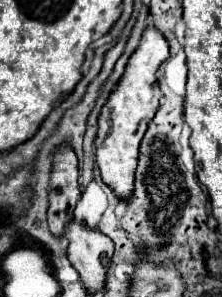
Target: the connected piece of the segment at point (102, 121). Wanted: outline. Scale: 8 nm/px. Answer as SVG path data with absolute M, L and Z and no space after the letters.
M149 25L137 49L127 61L125 73L121 75L117 87L109 95L107 103L101 109L99 115L99 133L95 139L97 145L97 165L101 169L103 181L121 197L129 197L133 191L133 179L135 179L135 167L137 167L137 155L139 155L139 143L147 131L147 125L151 117L155 117L157 107L159 107L159 97L161 91L153 91L157 77L155 71L157 67L169 57L169 43L163 37L163 33L155 27Z

